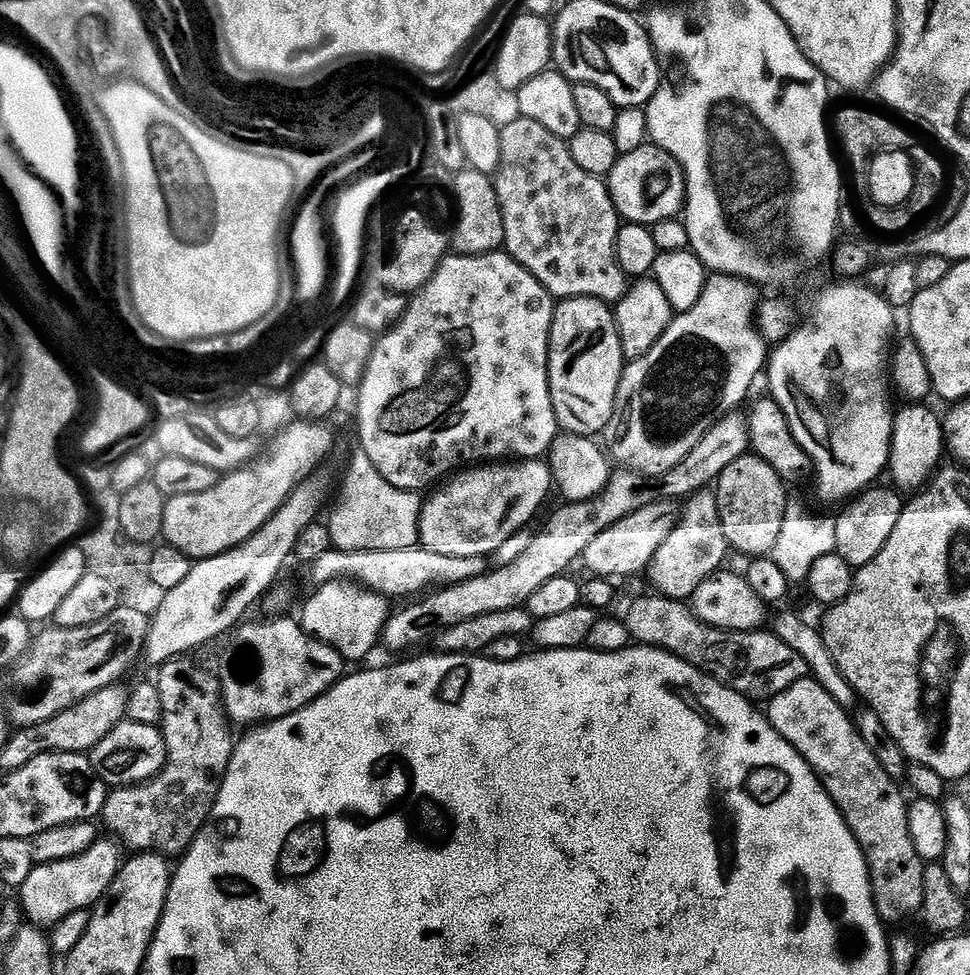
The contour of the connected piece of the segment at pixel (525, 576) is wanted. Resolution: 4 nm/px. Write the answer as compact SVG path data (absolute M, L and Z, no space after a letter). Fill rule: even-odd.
M624 470L609 475L608 484L600 493L600 504L596 504L596 512L592 508L574 508L572 512L561 512L558 507L551 513L544 529L537 536L529 539L526 550L514 558L514 562L493 567L466 581L456 584L437 587L419 598L413 599L413 604L400 608L389 615L380 632L379 647L388 652L404 652L407 648L416 648L419 644L430 641L437 634L448 628L456 627L459 623L478 618L484 614L497 614L498 611L511 608L523 608L528 603L530 594L538 590L550 578L558 578L565 575L571 566L579 559L586 546L602 534L614 522L626 518L631 512L636 512L636 500L644 496L644 487L640 485L645 481L639 475L632 480L624 480ZM636 484L636 488L632 488ZM428 595L429 596L426 596ZM421 599L421 600L420 600Z

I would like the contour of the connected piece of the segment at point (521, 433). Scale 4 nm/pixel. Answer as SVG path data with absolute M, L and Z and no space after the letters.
M497 250L481 256L444 256L433 276L409 299L408 308L399 320L375 337L372 351L364 366L364 375L360 377L355 389L356 432L360 435L358 448L366 452L366 457L370 458L378 474L394 487L420 494L424 492L423 488L431 489L437 482L465 466L504 462L509 458L523 462L543 457L558 435L552 395L548 389L548 339L553 311L553 296L545 290L542 282L538 282L538 278L534 278L534 274L530 274L530 270L526 270L507 252Z

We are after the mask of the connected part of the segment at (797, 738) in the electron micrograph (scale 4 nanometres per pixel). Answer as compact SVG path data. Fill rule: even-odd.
M813 678L794 682L794 686L782 690L782 694L766 704L768 721L816 771L864 851L877 914L885 922L904 920L922 909L925 861L920 859L918 850L914 850L910 838L908 804L900 793L901 785L878 766L878 758L870 754L870 746L862 742L848 713L849 709L835 701Z

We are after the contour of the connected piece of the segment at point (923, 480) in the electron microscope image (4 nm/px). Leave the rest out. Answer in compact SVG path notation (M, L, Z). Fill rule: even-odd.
M908 402L903 405L901 412L899 409L892 417L892 441L886 472L889 477L892 475L891 483L901 493L912 494L923 488L941 465L940 459L946 456L944 425L941 417L936 417L928 406L924 402Z

